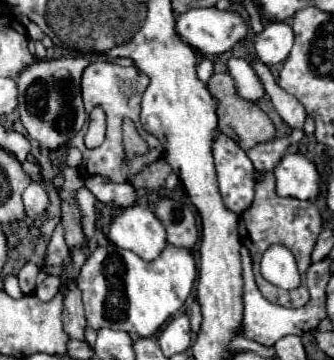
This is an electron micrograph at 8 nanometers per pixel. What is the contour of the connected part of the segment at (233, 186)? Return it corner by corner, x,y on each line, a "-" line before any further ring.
221,132
215,134
211,150
215,158
217,182
223,204
227,206
227,210
243,214
253,200
255,168
247,154
229,136
223,136

